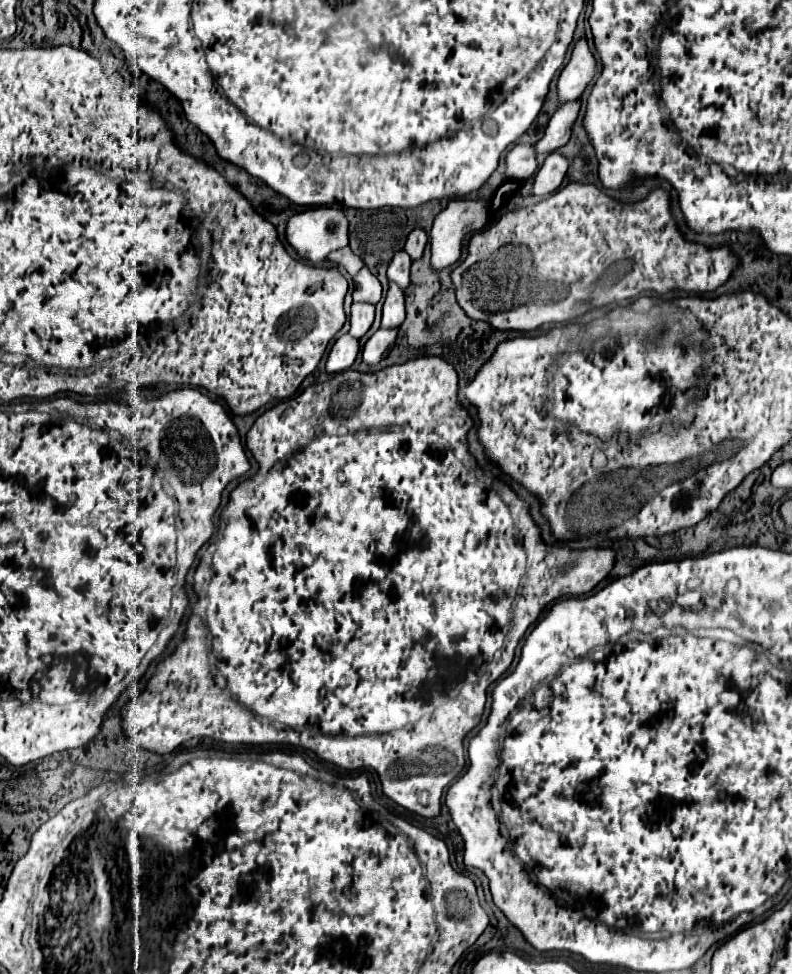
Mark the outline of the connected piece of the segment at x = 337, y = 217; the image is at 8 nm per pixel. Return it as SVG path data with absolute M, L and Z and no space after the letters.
M315 207L307 209L303 213L297 213L289 219L287 223L287 241L291 247L307 261L311 263L321 263L325 257L341 247L347 247L349 243L349 221L345 213L339 207Z

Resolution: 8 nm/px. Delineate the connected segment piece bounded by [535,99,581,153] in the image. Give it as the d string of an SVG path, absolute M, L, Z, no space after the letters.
M575 99L575 101L563 103L555 111L555 115L551 117L551 121L547 125L543 139L537 141L537 145L535 145L537 153L553 153L569 141L571 127L579 115L579 109L581 109L581 99Z

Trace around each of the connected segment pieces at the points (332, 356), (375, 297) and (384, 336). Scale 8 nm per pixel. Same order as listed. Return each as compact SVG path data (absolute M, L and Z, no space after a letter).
M349 333L347 335L341 335L333 343L333 347L329 351L327 373L339 373L339 371L349 369L355 363L357 353L359 353L359 341L355 337L351 337Z
M363 267L355 277L355 291L353 291L353 301L367 301L367 303L379 303L381 299L381 283L379 279L367 269Z
M379 329L379 331L375 331L363 347L363 353L361 353L363 361L367 365L377 365L389 353L391 345L395 343L395 337L397 337L397 329Z

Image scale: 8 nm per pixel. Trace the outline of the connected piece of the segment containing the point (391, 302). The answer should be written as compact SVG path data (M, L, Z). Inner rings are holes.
M389 281L387 297L383 303L383 321L381 327L399 327L405 319L405 301L403 301L403 291L395 287L393 281Z

